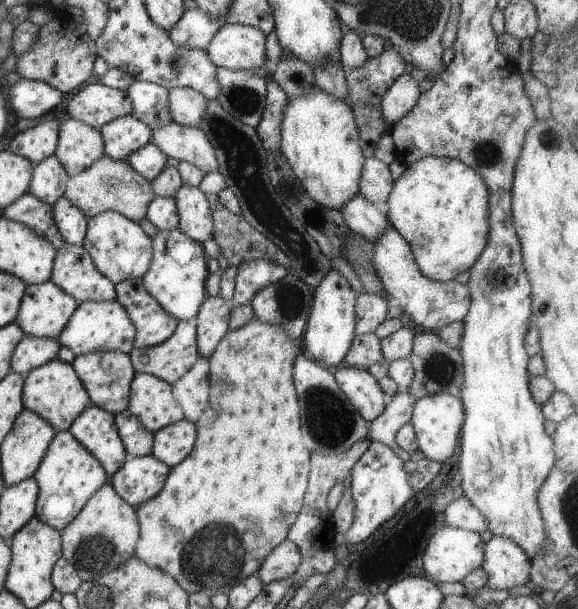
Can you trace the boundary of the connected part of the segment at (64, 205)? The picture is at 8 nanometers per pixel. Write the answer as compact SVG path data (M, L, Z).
M64 196L51 205L54 225L66 244L80 246L85 236L87 218Z

